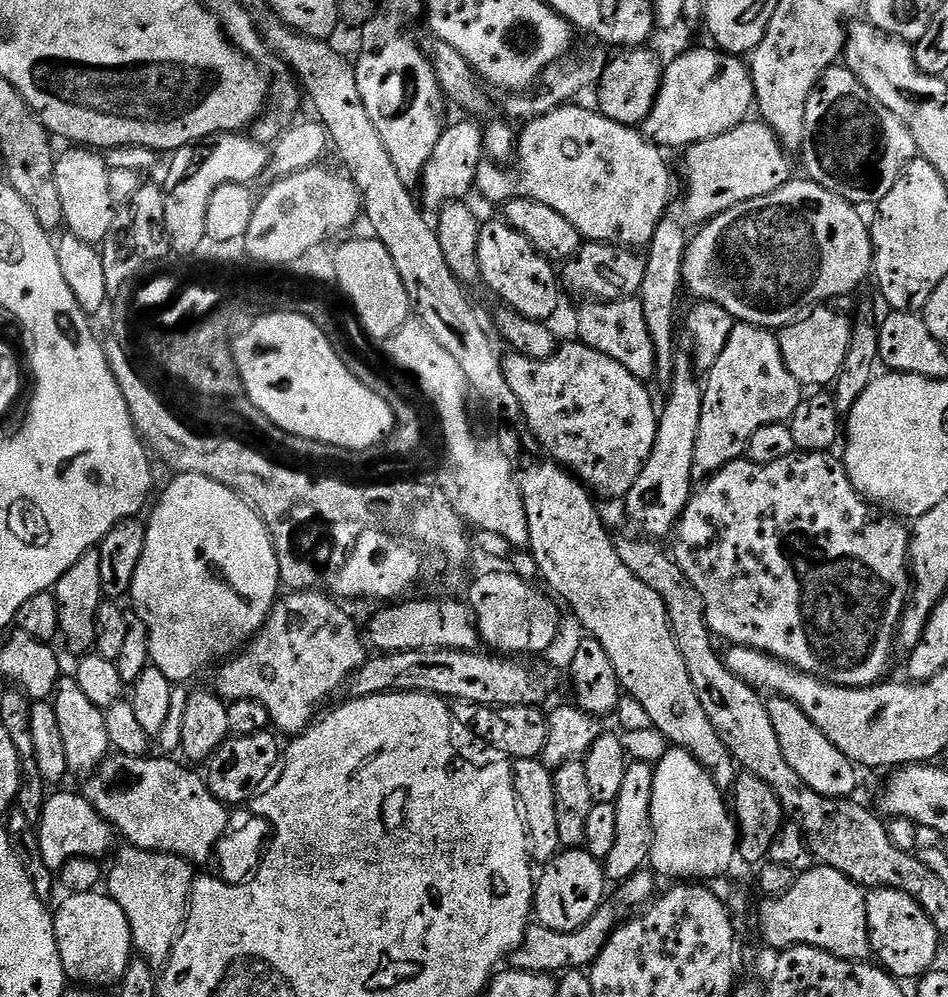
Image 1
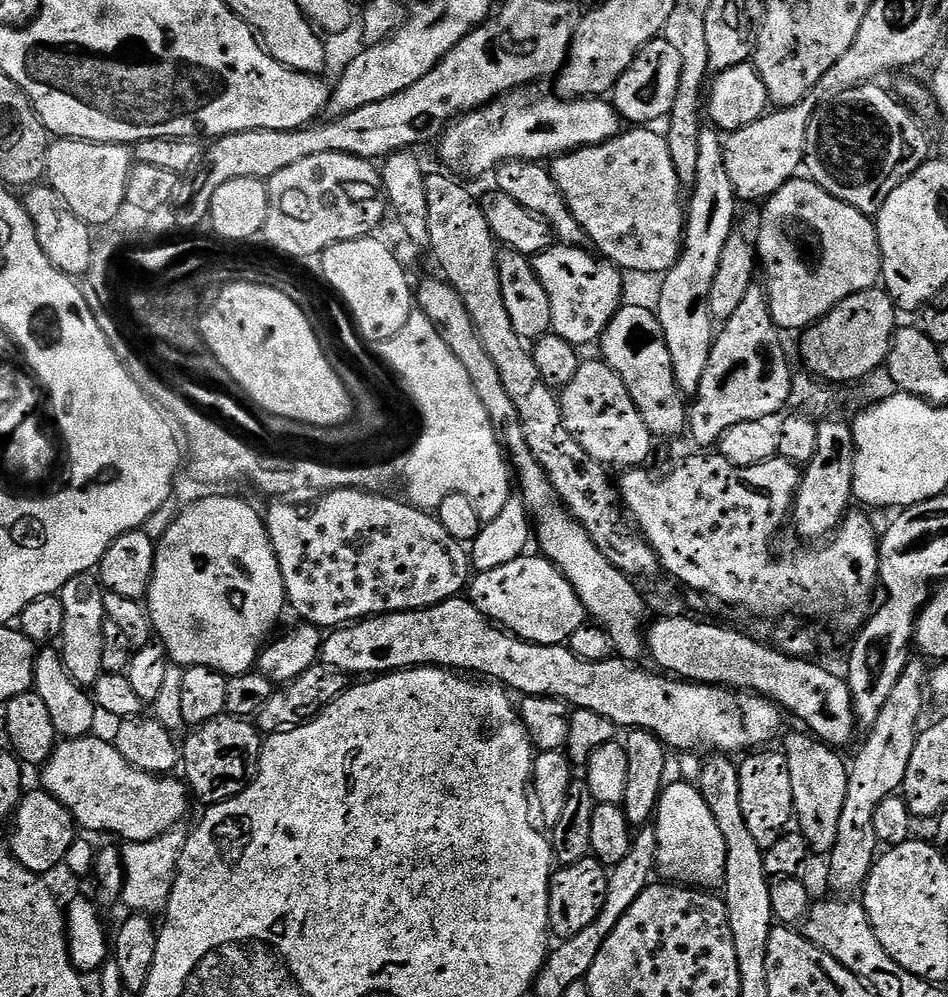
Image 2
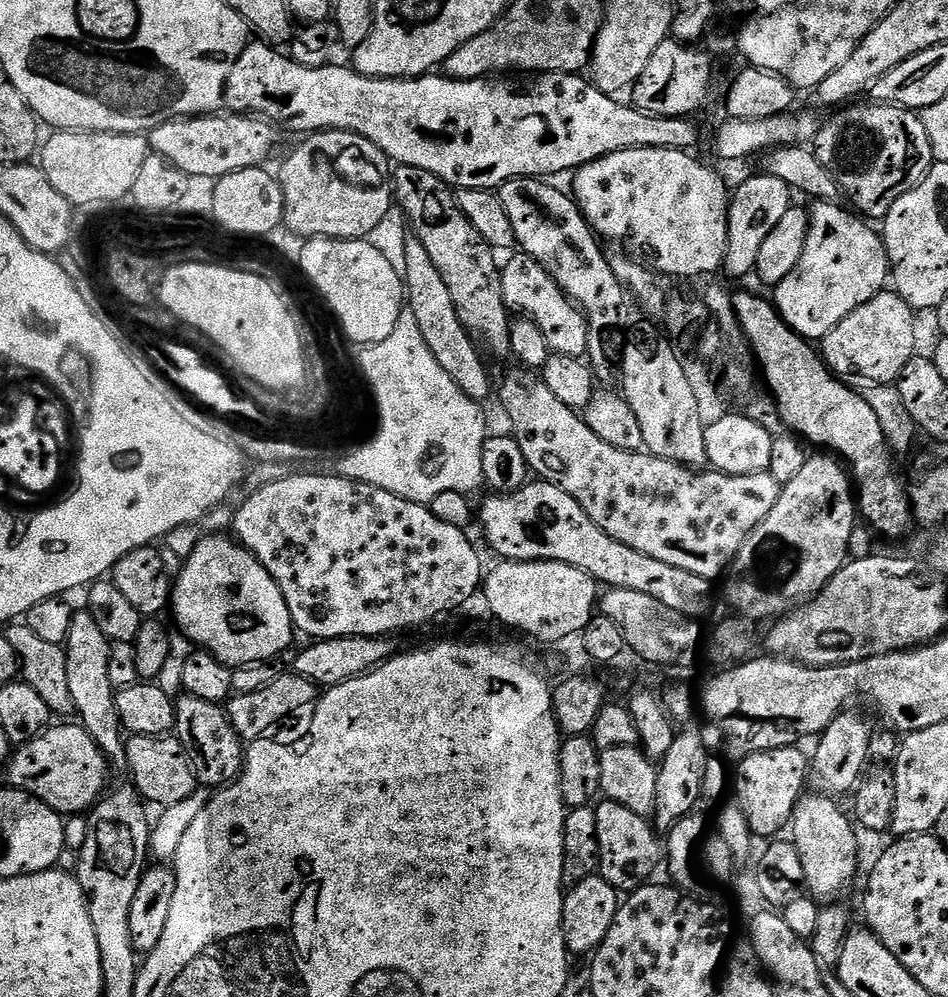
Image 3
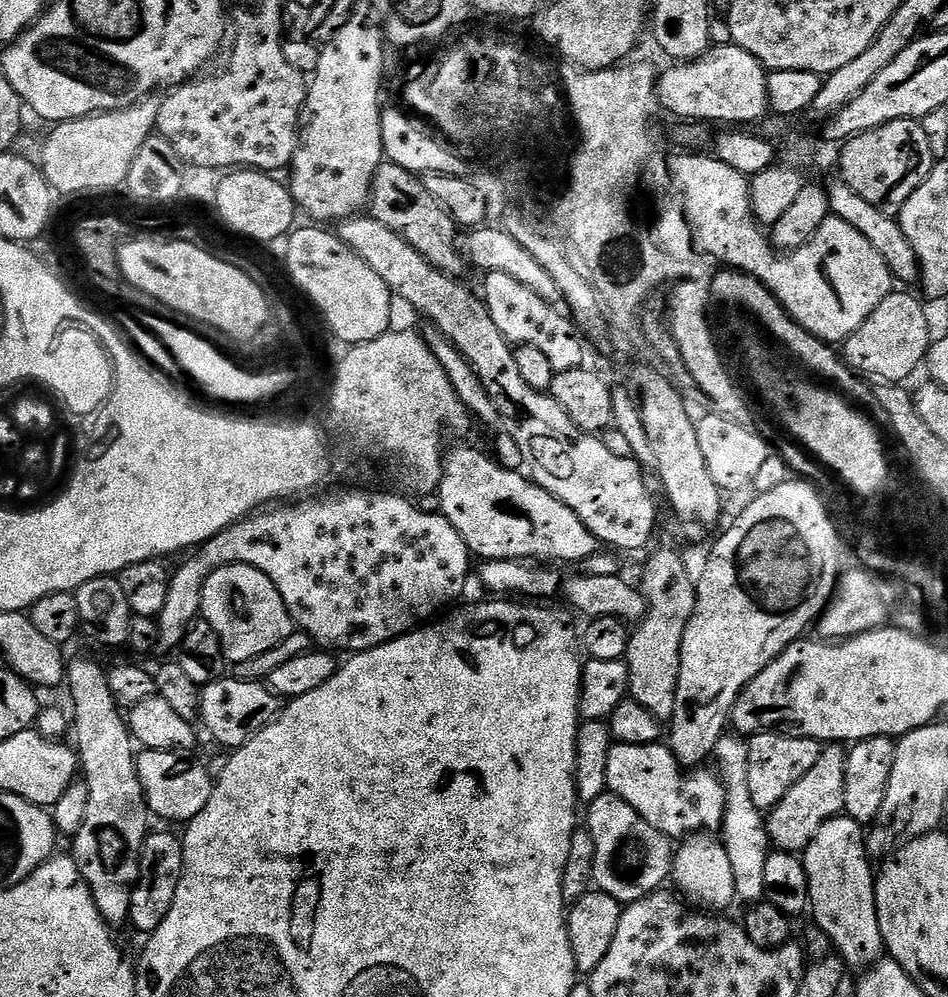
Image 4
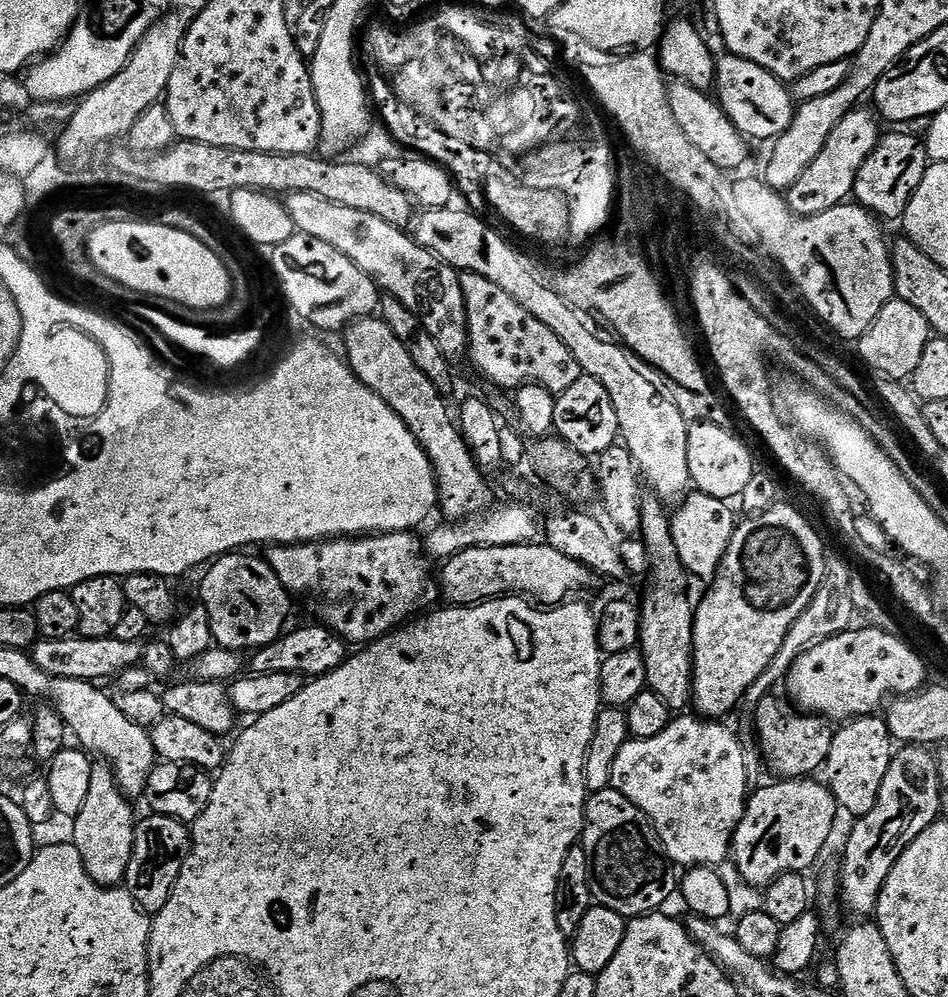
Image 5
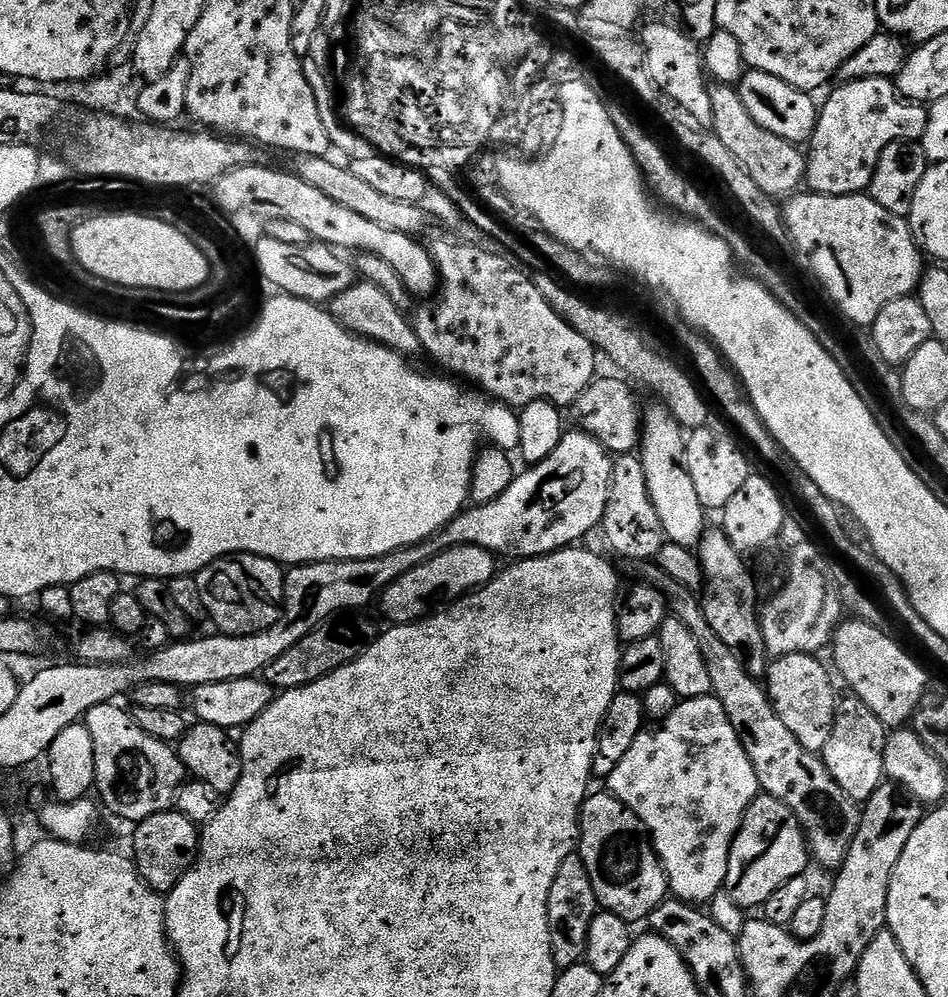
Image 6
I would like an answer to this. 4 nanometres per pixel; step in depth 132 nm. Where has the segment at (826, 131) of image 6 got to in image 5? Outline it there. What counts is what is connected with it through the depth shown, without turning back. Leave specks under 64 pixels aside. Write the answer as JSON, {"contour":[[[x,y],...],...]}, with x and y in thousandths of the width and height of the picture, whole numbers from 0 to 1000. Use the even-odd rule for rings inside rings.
{"contour":[[[904,106],[876,130],[876,138],[871,138],[871,146],[863,153],[863,158],[850,166],[846,179],[830,190],[829,200],[833,211],[840,217],[862,217],[880,207],[891,204],[902,194],[905,171],[909,171],[909,162],[918,158],[922,146],[930,135],[930,120],[919,107]]]}

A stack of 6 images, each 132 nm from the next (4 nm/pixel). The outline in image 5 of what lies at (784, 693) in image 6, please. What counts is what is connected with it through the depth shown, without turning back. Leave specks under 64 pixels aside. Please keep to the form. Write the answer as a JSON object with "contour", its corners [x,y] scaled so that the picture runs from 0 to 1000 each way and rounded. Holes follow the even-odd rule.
{"contour":[[[819,696],[804,700],[803,706],[797,709],[796,735],[820,779],[852,780],[872,767],[880,730],[869,718],[853,716],[839,705],[830,704],[822,702]]]}

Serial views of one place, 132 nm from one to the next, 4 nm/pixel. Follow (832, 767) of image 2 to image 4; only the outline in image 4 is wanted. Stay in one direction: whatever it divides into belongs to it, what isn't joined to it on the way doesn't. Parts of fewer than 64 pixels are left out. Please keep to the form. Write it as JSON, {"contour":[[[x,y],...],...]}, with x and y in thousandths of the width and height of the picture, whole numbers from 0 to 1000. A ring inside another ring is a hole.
{"contour":[[[892,816],[872,822],[846,856],[854,885],[855,922],[876,941],[879,952],[896,972],[915,972],[934,958],[924,912],[924,879],[916,857],[914,830]]]}

